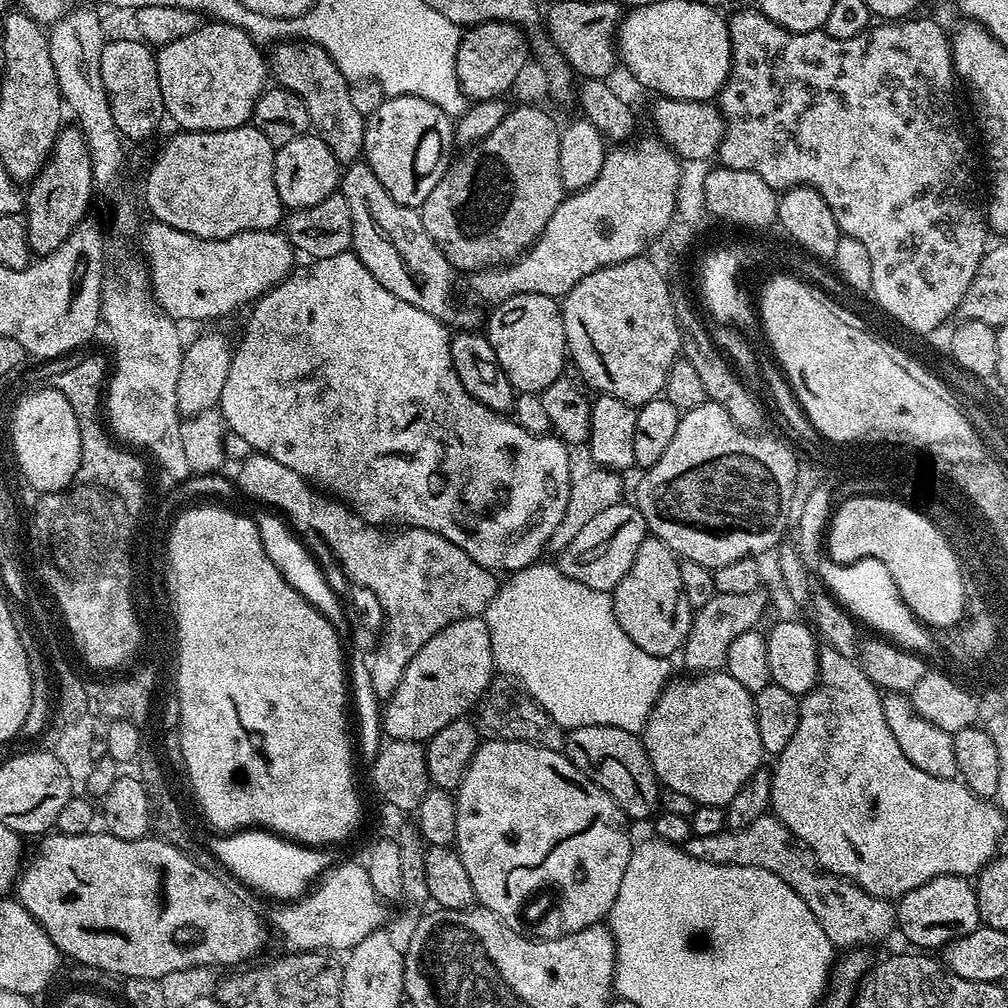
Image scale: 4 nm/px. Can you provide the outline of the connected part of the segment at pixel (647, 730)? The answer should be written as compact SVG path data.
M727 671L705 672L688 679L692 680L673 679L660 691L642 733L644 749L654 766L657 780L665 789L686 794L697 806L726 806L765 763L766 753L758 734L756 702L753 693L748 692L742 682L729 676Z

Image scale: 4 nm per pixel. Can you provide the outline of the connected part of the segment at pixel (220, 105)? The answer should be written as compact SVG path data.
M208 22L190 34L163 45L155 53L158 82L162 90L165 113L181 129L189 132L217 132L227 128L243 128L253 119L253 112L266 89L266 56L259 52L257 41L235 24Z

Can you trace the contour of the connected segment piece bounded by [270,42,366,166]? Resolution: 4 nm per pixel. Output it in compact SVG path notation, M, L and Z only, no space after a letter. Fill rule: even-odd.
M280 42L276 48L270 52L270 72L276 75L275 83L279 87L287 88L303 100L306 110L309 112L311 127L315 129L320 137L330 146L336 161L342 166L355 164L364 155L364 125L366 123L365 113L360 113L356 109L356 104L352 101L350 82L340 73L336 64L328 56L328 52L317 44L307 42Z

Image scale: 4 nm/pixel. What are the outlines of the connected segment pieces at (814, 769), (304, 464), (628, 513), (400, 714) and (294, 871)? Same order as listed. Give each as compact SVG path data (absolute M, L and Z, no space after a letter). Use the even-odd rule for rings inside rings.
M827 646L821 647L818 680L819 683L816 687L800 700L798 730L794 730L794 738L790 738L790 746L786 746L786 750L782 750L775 757L776 768L771 769L771 811L774 815L789 828L797 841L816 857L816 861L820 863L820 867L825 872L833 872L836 876L851 880L853 884L857 884L862 890L869 892L871 896L899 898L939 876L975 877L980 869L997 855L998 849L996 847L999 846L1000 839L1004 836L1005 813L1001 812L995 803L974 795L968 789L968 785L959 779L932 776L927 767L915 764L910 757L902 752L901 737L892 733L892 728L888 725L887 718L884 717L884 704L880 701L881 690L867 677L861 665L852 656L843 656Z
M349 250L321 259L316 266L305 276L293 275L285 280L253 307L257 308L244 328L240 345L235 345L230 370L226 374L226 386L222 386L218 412L223 423L230 432L240 434L259 455L274 458L274 462L282 462L282 466L294 470L294 474L309 484L347 504L361 520L370 525L425 528L454 542L454 546L462 549L474 562L497 574L511 574L519 568L529 568L531 564L537 563L543 557L540 555L544 548L546 552L551 545L554 530L558 530L558 522L562 522L566 514L574 483L572 468L568 465L569 449L555 435L534 436L521 428L519 423L511 419L503 420L503 415L475 400L463 388L452 366L450 333L440 325L441 321L390 294L390 290L381 286L374 274L366 270L355 251Z
M621 502L604 510L582 528L578 538L570 542L566 551L559 553L558 567L571 580L582 582L599 592L611 593L626 578L630 566L644 540L649 539L648 523L635 503Z
M480 616L446 626L406 666L398 690L383 705L382 732L389 741L431 740L451 720L467 717L489 691L496 668L488 623ZM469 711L469 712L468 712Z
M265 829L214 835L206 846L215 854L221 867L228 868L246 885L276 899L276 902L290 902L302 896L314 881L331 869L334 862L327 849L297 844Z

